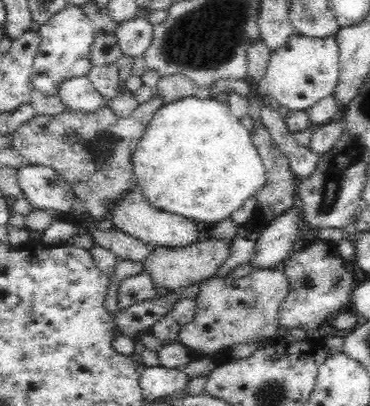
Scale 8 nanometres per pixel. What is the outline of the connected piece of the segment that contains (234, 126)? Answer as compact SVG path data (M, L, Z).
M189 96L161 105L152 114L137 150L133 152L136 186L149 204L182 217L213 223L231 218L245 201L265 186L266 172L259 148L253 144L249 130L231 113L229 105L211 96Z

